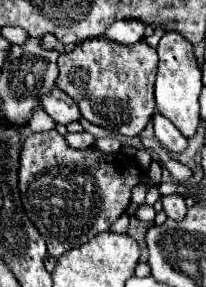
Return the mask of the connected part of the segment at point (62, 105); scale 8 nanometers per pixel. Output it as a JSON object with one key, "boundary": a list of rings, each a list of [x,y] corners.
{"boundary":[[[53,87],[47,95],[43,95],[43,99],[39,99],[39,103],[41,103],[43,111],[47,111],[55,119],[55,123],[67,125],[81,117],[75,101],[69,95],[63,95],[63,91],[59,91],[57,87]]]}

